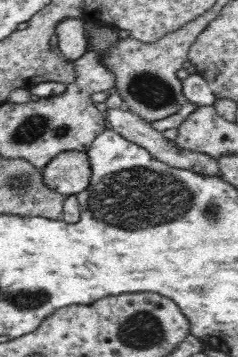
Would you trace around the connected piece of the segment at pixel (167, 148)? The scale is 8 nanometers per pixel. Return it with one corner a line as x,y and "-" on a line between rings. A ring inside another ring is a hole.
109,110
105,114
105,119
110,121
110,127
117,131
122,137
129,139
132,143
146,148
158,161
166,163
173,168
186,169
196,172
198,175
220,176
218,160
205,153
198,153
180,147
175,140
166,139
163,132
154,129
149,122
144,121
139,115
130,110

